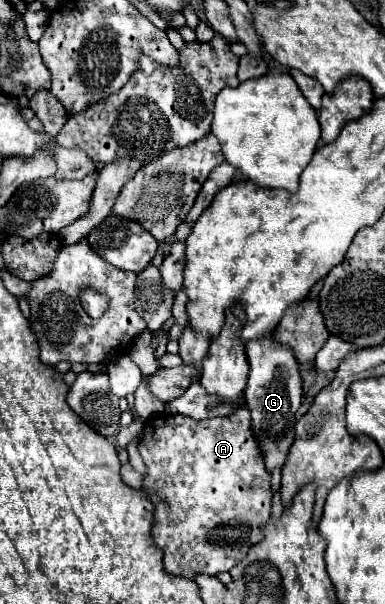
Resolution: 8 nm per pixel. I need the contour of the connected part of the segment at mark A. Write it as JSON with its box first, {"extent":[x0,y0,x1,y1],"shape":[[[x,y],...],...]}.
{"extent":[138,408,272,578],"shape":[[[238,408],[230,416],[192,420],[190,416],[154,416],[146,420],[144,434],[138,442],[138,452],[146,464],[146,476],[142,480],[142,492],[150,494],[154,504],[152,540],[164,552],[164,568],[174,576],[194,578],[198,574],[216,576],[230,572],[248,550],[264,538],[262,524],[270,518],[272,492],[270,474],[264,468],[256,440],[250,432],[248,408]]]}

